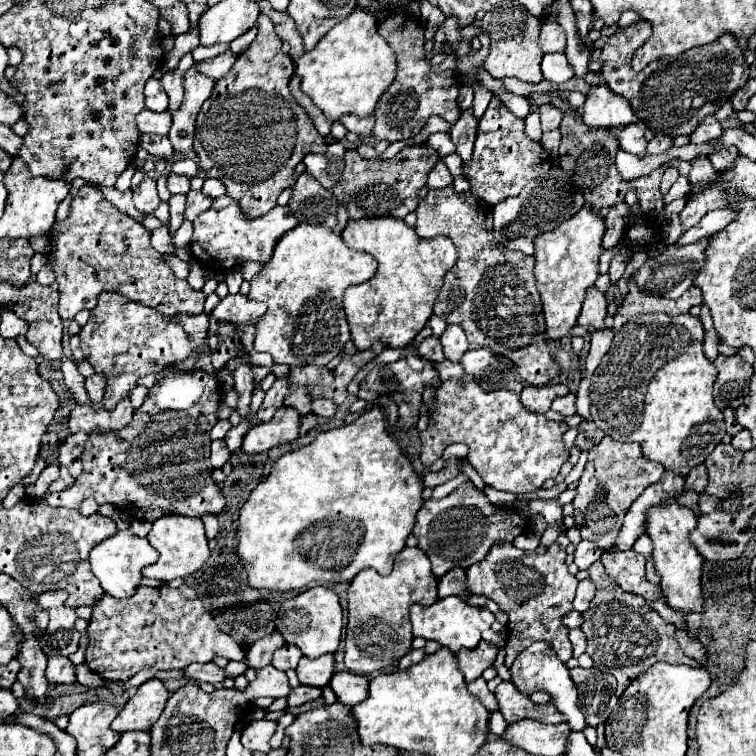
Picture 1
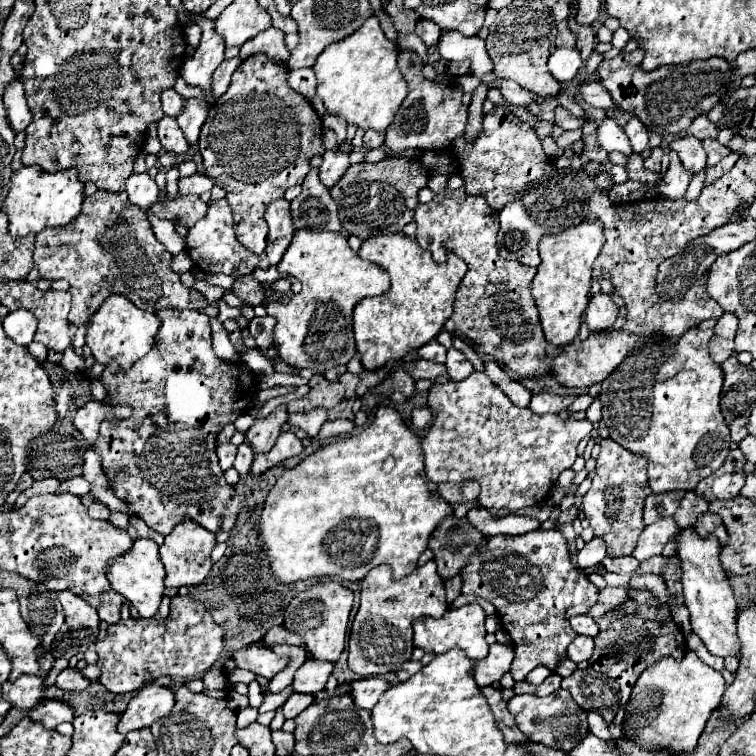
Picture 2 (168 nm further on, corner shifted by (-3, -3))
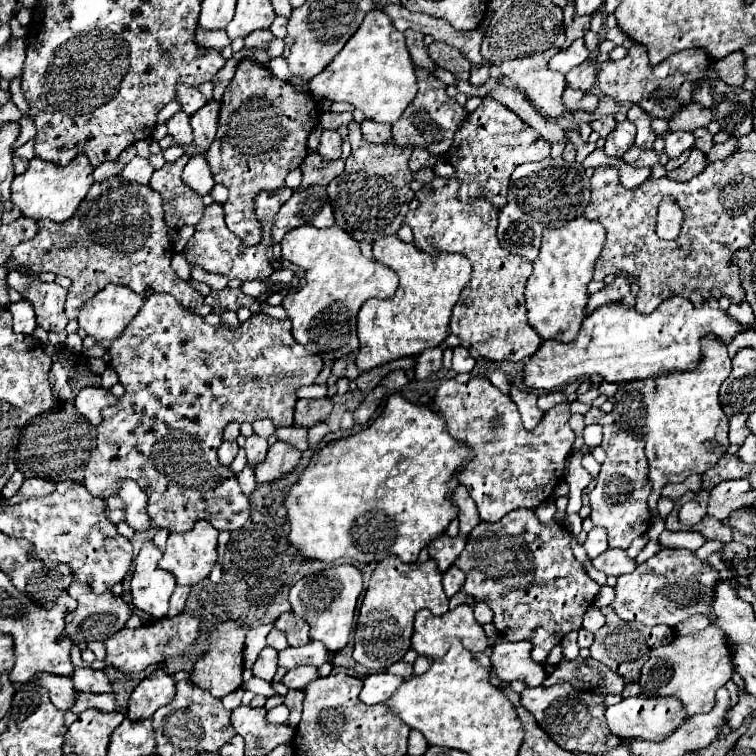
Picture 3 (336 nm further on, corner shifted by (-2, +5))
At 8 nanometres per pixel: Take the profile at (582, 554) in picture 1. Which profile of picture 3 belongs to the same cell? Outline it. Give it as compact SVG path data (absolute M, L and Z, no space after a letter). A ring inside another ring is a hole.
M593 527L587 535L587 541L583 543L585 551L587 551L587 557L589 559L595 559L597 555L601 555L605 549L607 549L607 533L601 531L601 527Z

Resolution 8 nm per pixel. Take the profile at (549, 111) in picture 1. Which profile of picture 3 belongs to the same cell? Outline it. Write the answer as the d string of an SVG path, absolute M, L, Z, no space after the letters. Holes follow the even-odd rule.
M567 87L567 89L563 91L563 105L565 105L565 109L571 111L571 113L575 113L575 111L593 113L595 107L597 107L597 101L599 101L599 99L597 99L591 91L585 93L585 91L575 91L575 89L571 89L571 87Z

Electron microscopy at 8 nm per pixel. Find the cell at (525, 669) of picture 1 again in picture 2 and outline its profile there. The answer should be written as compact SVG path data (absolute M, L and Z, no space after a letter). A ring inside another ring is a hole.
M590 715L588 723L590 723L590 731L596 737L606 739L606 741L614 741L614 737L612 737L612 733L610 733L610 729L608 729L608 725L606 725L606 721L604 721L602 715Z

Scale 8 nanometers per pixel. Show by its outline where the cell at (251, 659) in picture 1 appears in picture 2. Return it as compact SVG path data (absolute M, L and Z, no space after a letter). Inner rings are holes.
M272 627L266 637L264 637L266 643L286 643L286 645L296 645L296 647L304 647L304 639L300 639L300 635L288 631L286 627Z

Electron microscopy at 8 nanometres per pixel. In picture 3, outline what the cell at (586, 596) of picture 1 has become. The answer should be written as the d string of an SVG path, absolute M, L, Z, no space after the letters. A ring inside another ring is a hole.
M661 549L657 555L637 565L633 573L617 577L615 599L611 607L623 621L637 621L643 625L669 625L685 621L695 613L711 619L711 587L719 573L703 559L697 559L687 549Z

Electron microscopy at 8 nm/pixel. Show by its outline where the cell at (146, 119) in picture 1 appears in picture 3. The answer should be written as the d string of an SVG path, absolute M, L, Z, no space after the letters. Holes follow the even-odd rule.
M183 111L175 113L165 125L167 125L167 131L169 131L169 135L173 137L175 143L189 145L193 141L193 131L191 131L189 115L187 113L183 113Z

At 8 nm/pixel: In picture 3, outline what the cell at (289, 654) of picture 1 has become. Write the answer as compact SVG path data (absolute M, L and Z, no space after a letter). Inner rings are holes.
M271 629L271 633L267 635L267 645L273 647L273 649L277 649L277 651L281 651L281 649L285 649L289 643L287 643L287 639L285 639L285 635L283 635L281 631Z

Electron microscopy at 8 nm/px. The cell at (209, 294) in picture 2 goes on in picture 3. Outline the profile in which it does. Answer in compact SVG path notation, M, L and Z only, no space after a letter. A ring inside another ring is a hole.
M231 287L211 291L209 297L207 297L207 303L211 307L223 307L227 311L237 311L241 307L249 307L253 313L259 313L259 307L261 307L249 295L245 295L241 289L231 289ZM221 301L227 301L227 305L213 305L213 303L221 303Z

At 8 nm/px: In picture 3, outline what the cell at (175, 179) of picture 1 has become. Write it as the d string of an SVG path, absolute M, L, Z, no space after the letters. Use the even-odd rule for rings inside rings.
M193 155L189 159L189 163L183 169L181 179L185 185L189 185L199 195L207 195L215 185L211 171L209 171L209 165L203 155Z

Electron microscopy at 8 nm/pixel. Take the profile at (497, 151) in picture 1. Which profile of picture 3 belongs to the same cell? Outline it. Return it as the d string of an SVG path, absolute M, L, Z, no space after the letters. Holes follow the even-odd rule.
M485 97L481 105L455 131L455 141L447 151L447 161L455 167L461 183L459 199L469 203L477 197L487 197L497 209L505 205L509 177L513 169L527 161L543 161L549 157L549 141L533 127L523 123L509 107Z

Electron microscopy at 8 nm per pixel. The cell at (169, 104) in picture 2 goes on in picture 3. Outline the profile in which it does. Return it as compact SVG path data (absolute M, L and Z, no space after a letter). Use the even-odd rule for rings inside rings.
M177 85L177 91L175 91L175 101L179 101L181 105L181 111L185 111L187 115L193 115L199 107L203 107L203 103L207 103L207 99L199 93L197 87L191 87L191 85Z

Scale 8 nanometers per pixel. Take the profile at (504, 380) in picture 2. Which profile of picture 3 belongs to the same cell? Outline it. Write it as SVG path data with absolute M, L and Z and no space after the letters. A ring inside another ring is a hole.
M511 383L511 399L513 399L515 405L519 407L523 425L525 425L527 429L535 427L535 423L539 423L539 419L541 419L541 415L543 415L543 411L537 407L535 393L531 393L531 391L521 391L517 385Z

